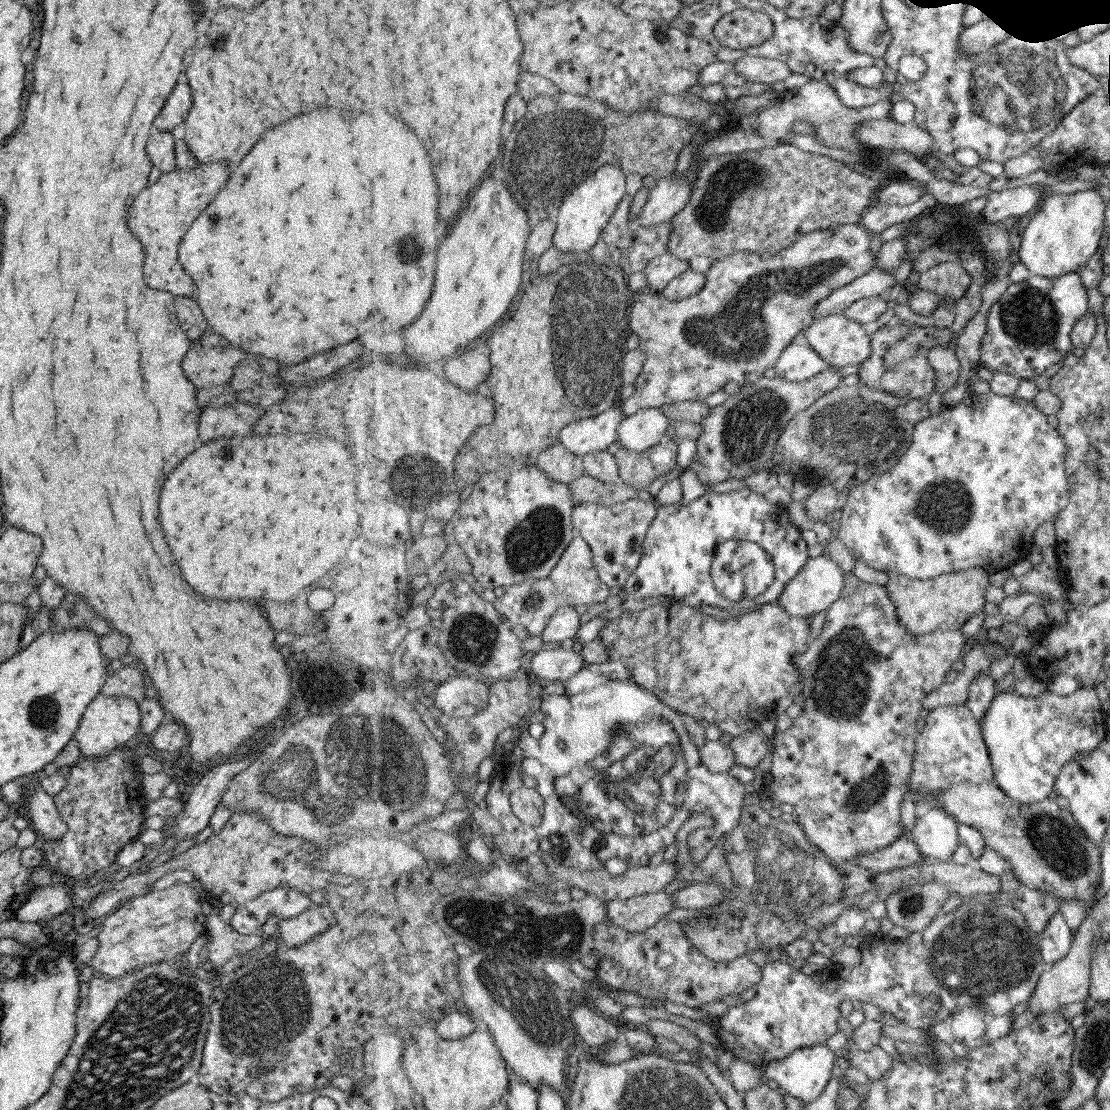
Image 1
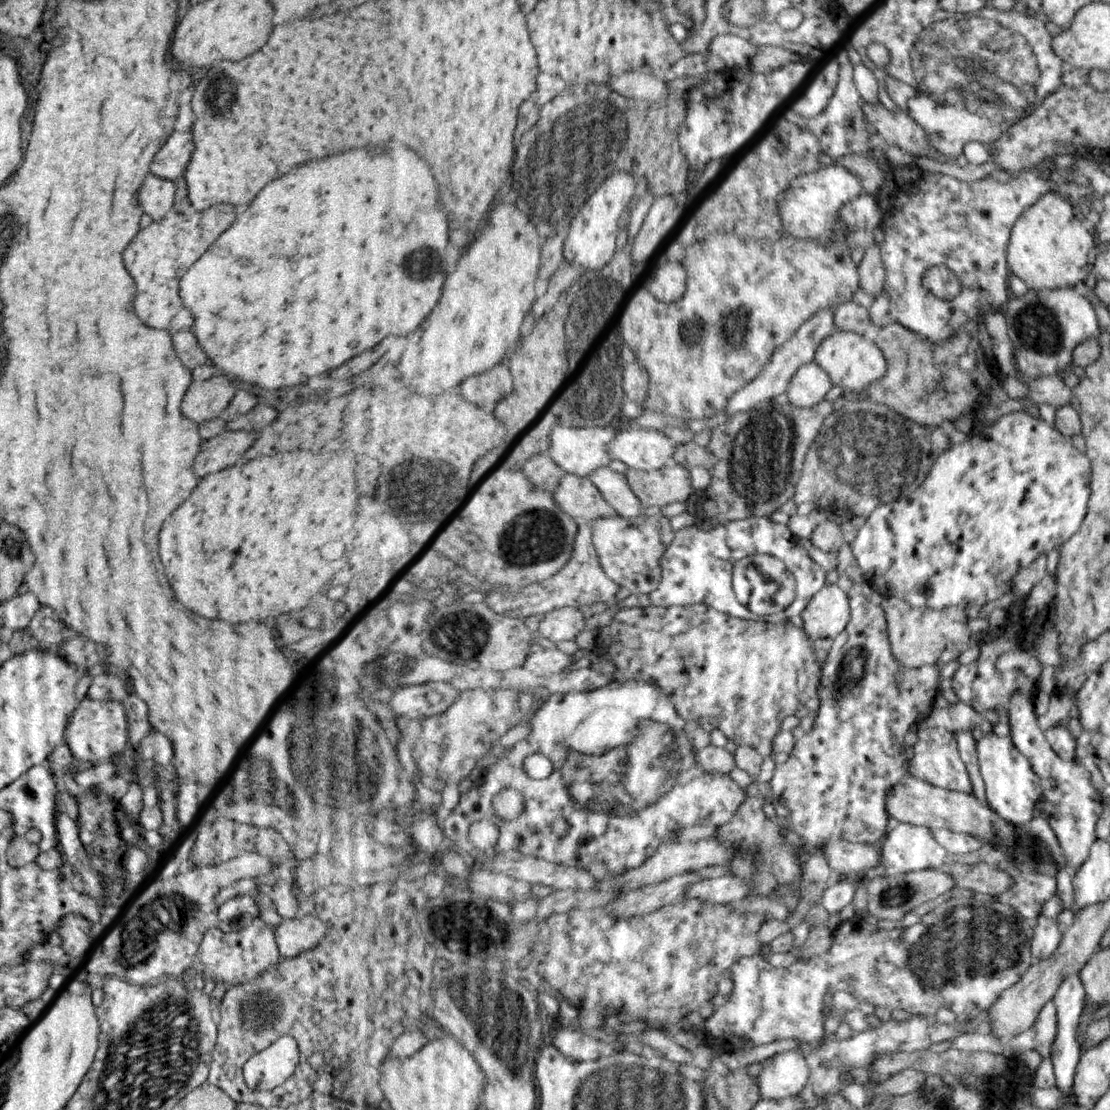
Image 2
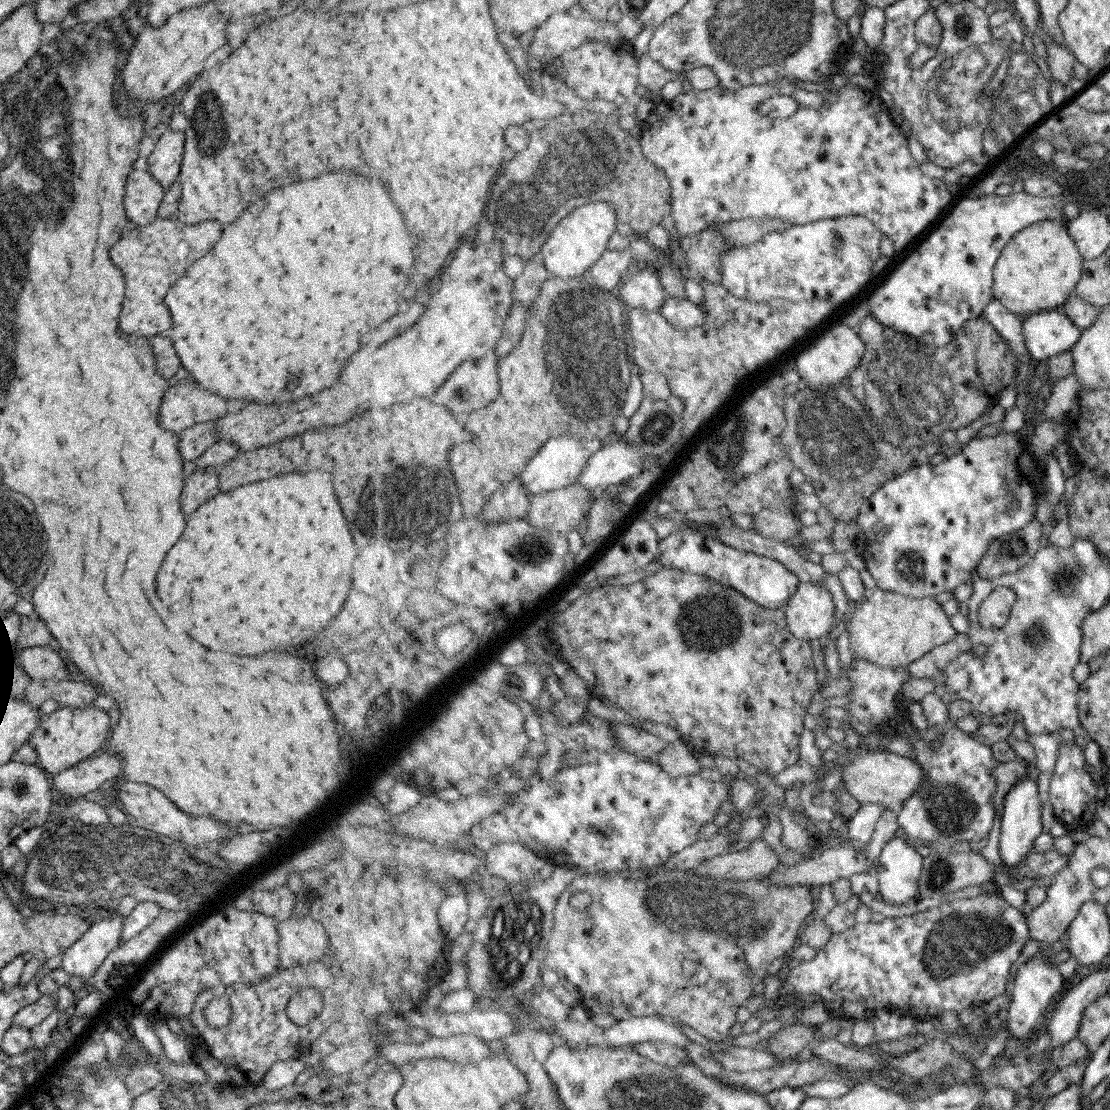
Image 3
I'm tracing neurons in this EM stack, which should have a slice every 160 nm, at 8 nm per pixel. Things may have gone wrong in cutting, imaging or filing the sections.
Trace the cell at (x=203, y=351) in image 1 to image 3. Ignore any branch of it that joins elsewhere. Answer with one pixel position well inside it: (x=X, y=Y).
(x=183, y=406)

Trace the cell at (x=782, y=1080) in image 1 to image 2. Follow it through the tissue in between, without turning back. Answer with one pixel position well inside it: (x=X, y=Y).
(x=785, y=1075)

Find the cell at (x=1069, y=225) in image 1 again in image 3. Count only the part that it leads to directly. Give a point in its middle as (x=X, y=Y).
(x=1040, y=268)

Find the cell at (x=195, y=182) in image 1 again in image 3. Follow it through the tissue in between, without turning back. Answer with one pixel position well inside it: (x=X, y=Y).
(x=167, y=246)

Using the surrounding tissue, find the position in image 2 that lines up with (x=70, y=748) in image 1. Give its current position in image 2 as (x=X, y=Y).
(x=77, y=746)

